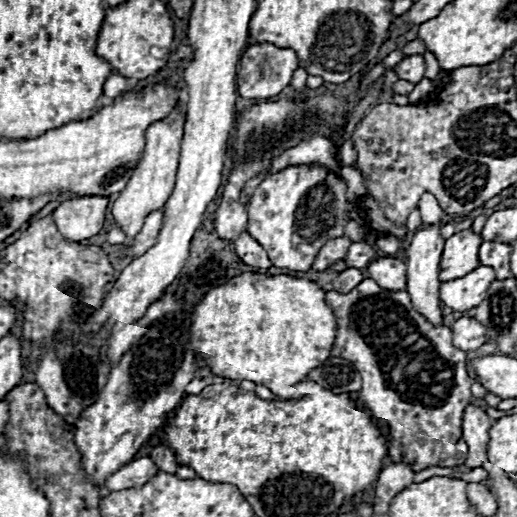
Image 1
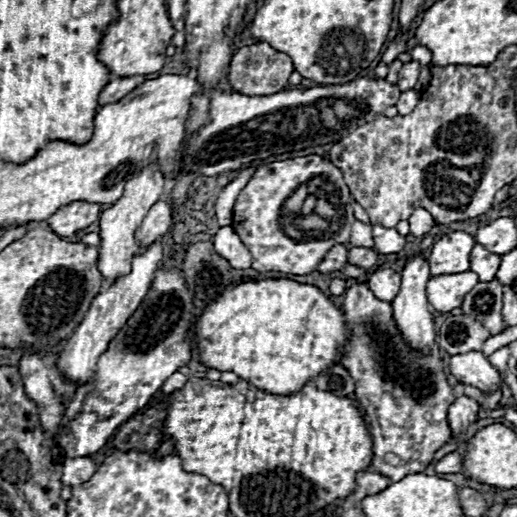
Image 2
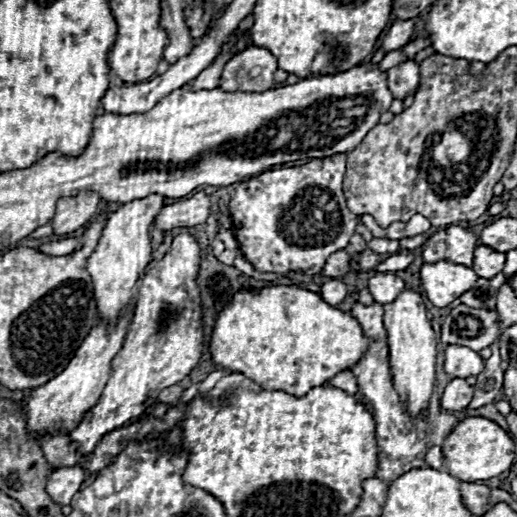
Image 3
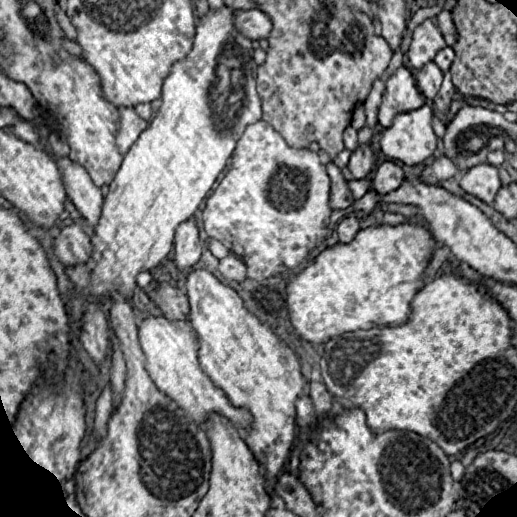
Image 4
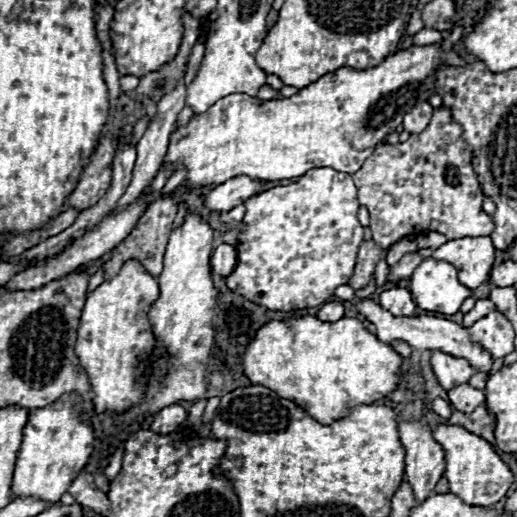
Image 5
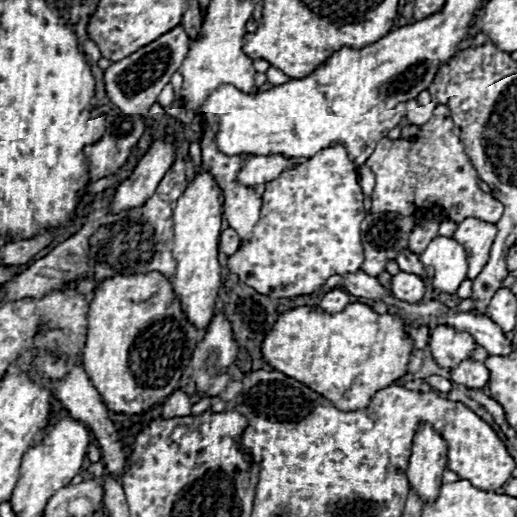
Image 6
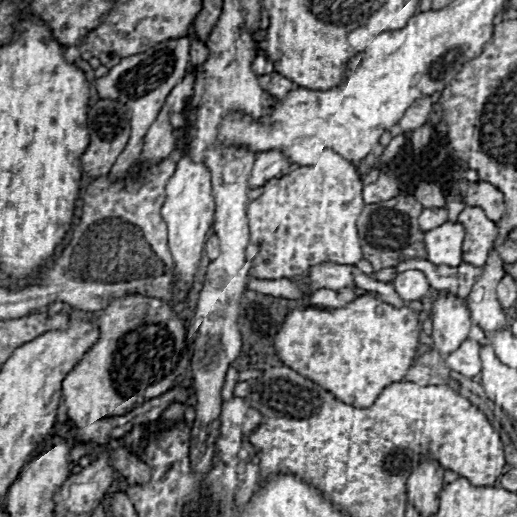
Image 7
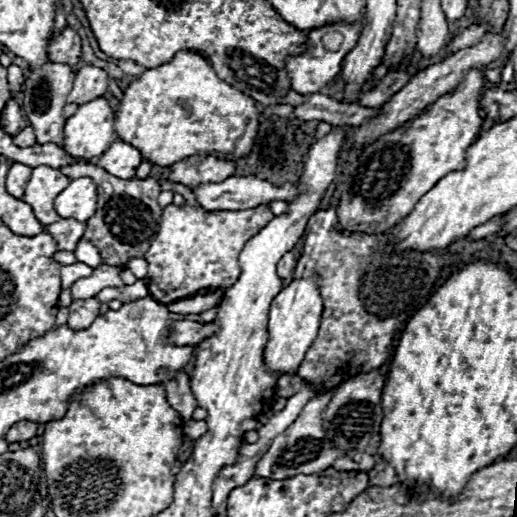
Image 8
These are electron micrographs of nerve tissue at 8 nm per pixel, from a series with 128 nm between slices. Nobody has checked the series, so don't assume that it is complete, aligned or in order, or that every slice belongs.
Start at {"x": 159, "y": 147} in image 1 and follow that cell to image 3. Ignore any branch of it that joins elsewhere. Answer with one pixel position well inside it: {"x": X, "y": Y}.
{"x": 124, "y": 249}

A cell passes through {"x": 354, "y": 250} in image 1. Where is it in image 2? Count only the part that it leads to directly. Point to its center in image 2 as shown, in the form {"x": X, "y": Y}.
{"x": 362, "y": 257}

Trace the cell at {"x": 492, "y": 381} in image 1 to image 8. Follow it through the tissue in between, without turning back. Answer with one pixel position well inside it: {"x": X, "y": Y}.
{"x": 87, "y": 133}

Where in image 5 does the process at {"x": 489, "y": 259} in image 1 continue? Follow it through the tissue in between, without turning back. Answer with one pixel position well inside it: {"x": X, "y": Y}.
{"x": 508, "y": 274}

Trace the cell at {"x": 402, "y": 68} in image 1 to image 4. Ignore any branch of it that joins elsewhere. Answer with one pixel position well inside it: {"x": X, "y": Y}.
{"x": 255, "y": 22}

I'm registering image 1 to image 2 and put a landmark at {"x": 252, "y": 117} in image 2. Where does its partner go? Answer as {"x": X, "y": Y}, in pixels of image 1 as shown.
{"x": 261, "y": 115}

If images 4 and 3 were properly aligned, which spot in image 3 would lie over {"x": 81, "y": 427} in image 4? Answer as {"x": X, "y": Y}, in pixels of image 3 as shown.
{"x": 4, "y": 243}

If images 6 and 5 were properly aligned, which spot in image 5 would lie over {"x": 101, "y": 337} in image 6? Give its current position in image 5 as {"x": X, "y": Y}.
{"x": 94, "y": 354}

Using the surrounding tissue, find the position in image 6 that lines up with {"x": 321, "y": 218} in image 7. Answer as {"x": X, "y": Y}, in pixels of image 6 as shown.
{"x": 323, "y": 225}

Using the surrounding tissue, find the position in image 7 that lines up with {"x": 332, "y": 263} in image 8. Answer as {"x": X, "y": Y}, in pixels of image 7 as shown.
{"x": 169, "y": 259}

